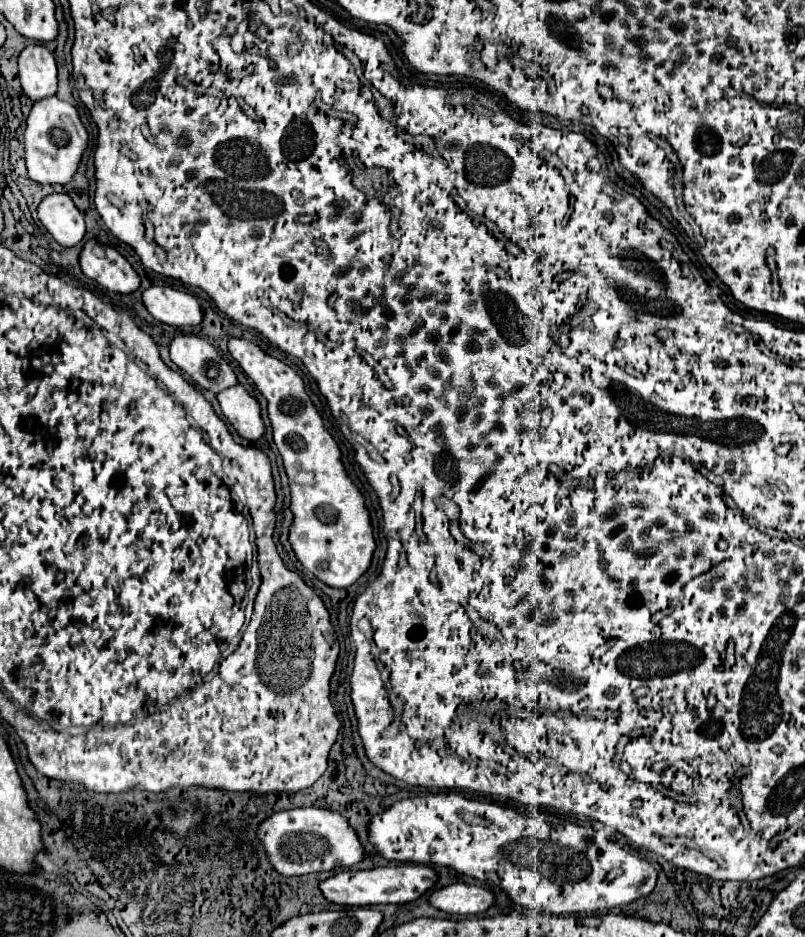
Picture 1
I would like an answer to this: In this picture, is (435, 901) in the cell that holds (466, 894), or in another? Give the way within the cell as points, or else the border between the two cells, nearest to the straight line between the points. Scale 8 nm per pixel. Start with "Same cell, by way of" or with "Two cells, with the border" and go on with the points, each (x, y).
Same cell, by way of (452, 899)

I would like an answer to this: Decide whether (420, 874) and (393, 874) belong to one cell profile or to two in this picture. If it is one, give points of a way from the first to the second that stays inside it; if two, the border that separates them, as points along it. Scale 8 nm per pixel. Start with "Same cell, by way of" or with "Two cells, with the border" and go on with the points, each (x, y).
Same cell, by way of (406, 870)

